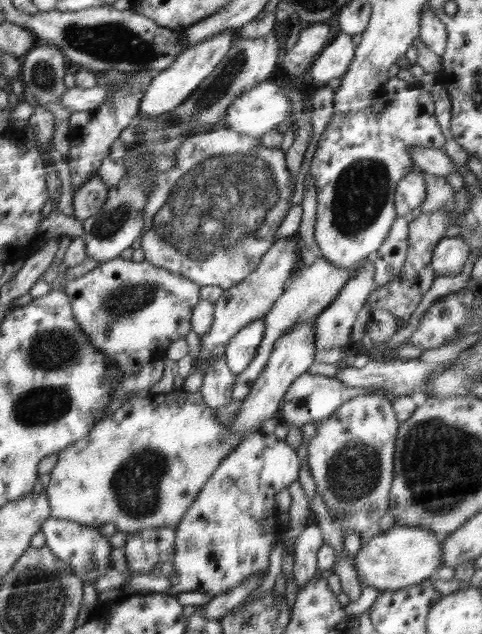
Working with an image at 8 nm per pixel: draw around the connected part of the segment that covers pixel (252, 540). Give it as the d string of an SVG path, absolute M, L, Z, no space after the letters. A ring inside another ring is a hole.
M262 432L252 433L244 438L215 469L214 475L203 485L198 499L174 527L175 552L171 559L174 571L168 577L162 573L160 577L155 577L152 573L131 573L130 580L120 590L116 590L118 596L151 593L170 593L176 596L176 593L200 592L209 593L214 598L243 584L252 575L267 573L270 552L279 535L276 530L278 511L275 509L275 497L281 489L296 481L300 473L302 465L297 451L285 440L278 439L275 434Z

